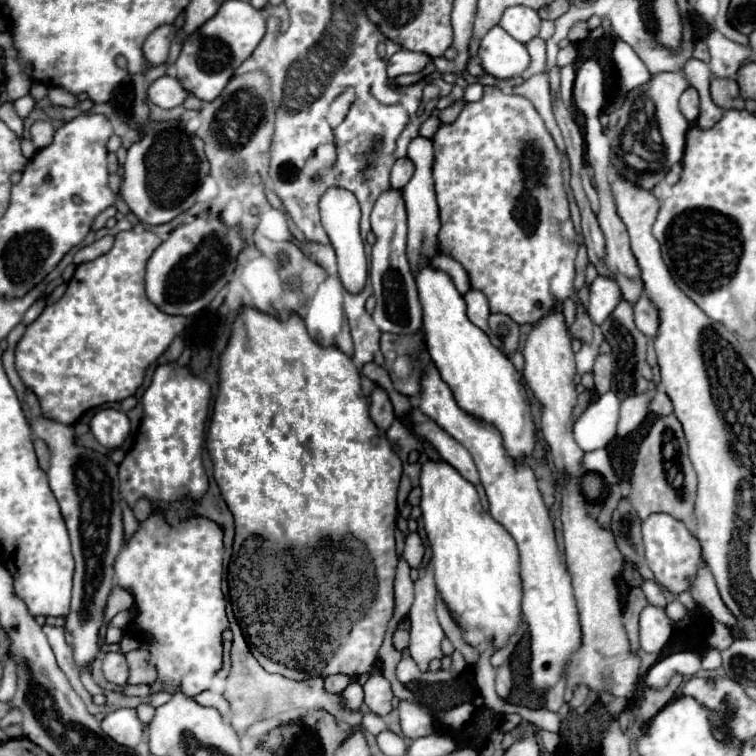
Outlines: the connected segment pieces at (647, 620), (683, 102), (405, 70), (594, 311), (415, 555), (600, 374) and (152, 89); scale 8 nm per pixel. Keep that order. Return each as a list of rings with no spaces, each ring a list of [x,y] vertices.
[[[647,605],[641,611],[639,627],[641,627],[641,641],[639,641],[641,649],[645,653],[661,653],[675,629],[675,623],[665,615],[665,609]]]
[[[689,87],[681,99],[679,99],[679,111],[683,113],[683,117],[689,121],[689,123],[695,123],[697,121],[697,115],[699,115],[699,95],[693,87]]]
[[[397,51],[393,57],[389,57],[389,67],[387,73],[391,79],[399,75],[409,75],[409,73],[421,73],[429,65],[431,57],[425,53],[415,53],[415,51]]]
[[[597,277],[591,283],[591,295],[589,295],[589,305],[587,313],[595,325],[601,325],[611,311],[617,307],[621,301],[621,289],[613,279],[607,277]]]
[[[409,533],[405,539],[405,551],[403,551],[403,557],[407,559],[407,563],[411,567],[419,567],[423,561],[423,553],[425,553],[425,547],[421,537],[417,533]]]
[[[597,355],[595,365],[593,365],[593,377],[595,377],[595,393],[603,395],[611,389],[611,369],[613,369],[613,359],[611,355]]]
[[[159,77],[157,81],[153,81],[149,85],[149,99],[163,107],[163,109],[171,109],[177,105],[183,105],[183,101],[189,97],[187,89],[183,89],[183,85],[179,85],[179,81],[175,77]]]

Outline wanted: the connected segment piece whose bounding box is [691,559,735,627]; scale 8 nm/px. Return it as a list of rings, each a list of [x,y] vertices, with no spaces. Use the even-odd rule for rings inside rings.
[[[701,559],[701,563],[699,563],[697,577],[695,577],[693,587],[691,587],[691,595],[697,601],[697,605],[705,607],[713,615],[715,621],[719,621],[727,627],[735,627],[735,617],[731,615],[731,611],[721,601],[721,597],[717,593],[717,585],[713,581],[713,575],[711,575],[705,559]]]

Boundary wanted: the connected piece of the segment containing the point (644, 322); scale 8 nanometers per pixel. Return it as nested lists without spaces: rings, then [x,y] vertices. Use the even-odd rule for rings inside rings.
[[[641,295],[639,301],[633,305],[633,311],[635,311],[637,329],[641,333],[645,333],[647,337],[655,337],[657,335],[657,327],[659,327],[659,319],[657,319],[657,309],[649,301],[649,297]]]

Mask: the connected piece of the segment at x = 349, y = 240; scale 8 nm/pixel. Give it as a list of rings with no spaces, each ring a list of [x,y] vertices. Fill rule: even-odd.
[[[329,189],[321,201],[319,201],[319,209],[321,209],[321,223],[331,239],[331,245],[337,253],[337,263],[339,263],[339,277],[341,283],[347,291],[361,291],[367,279],[367,261],[365,261],[365,251],[363,251],[363,241],[359,235],[359,203],[355,199],[355,195],[351,191],[345,189]]]

